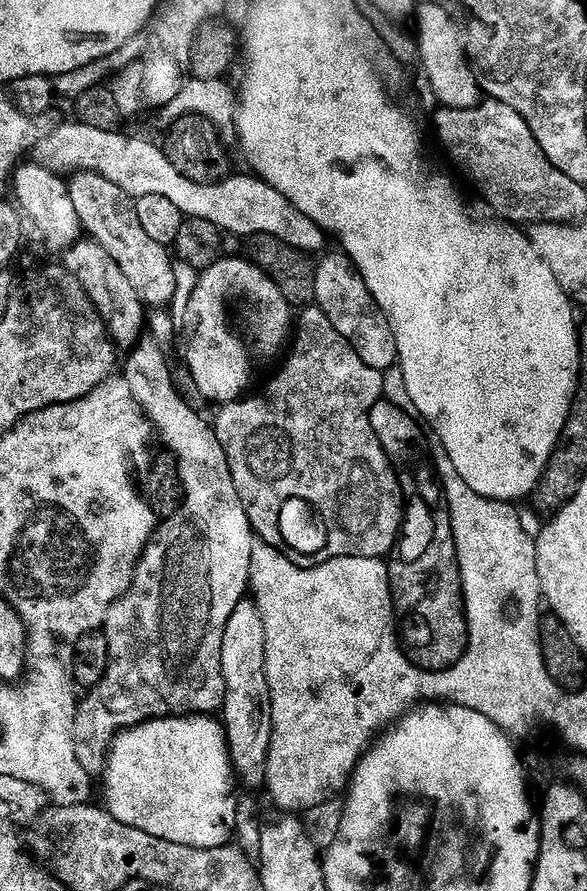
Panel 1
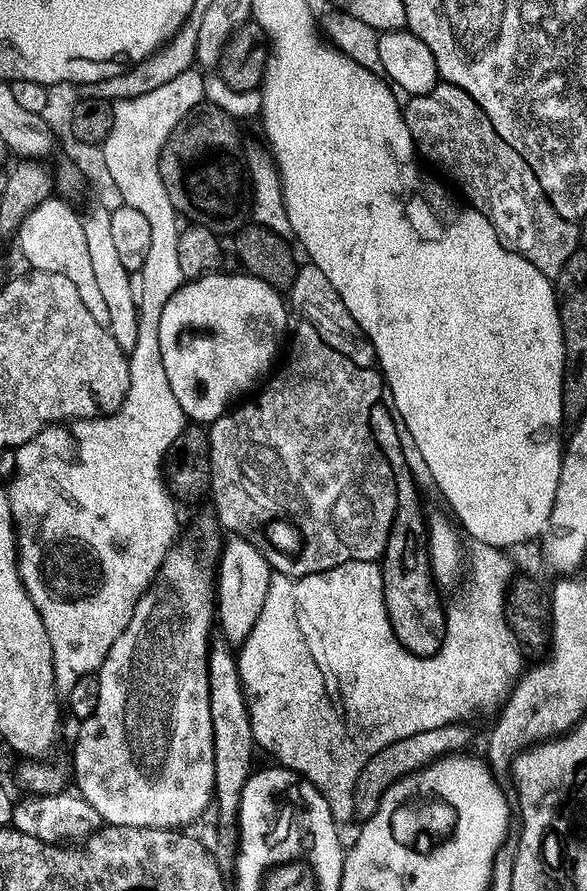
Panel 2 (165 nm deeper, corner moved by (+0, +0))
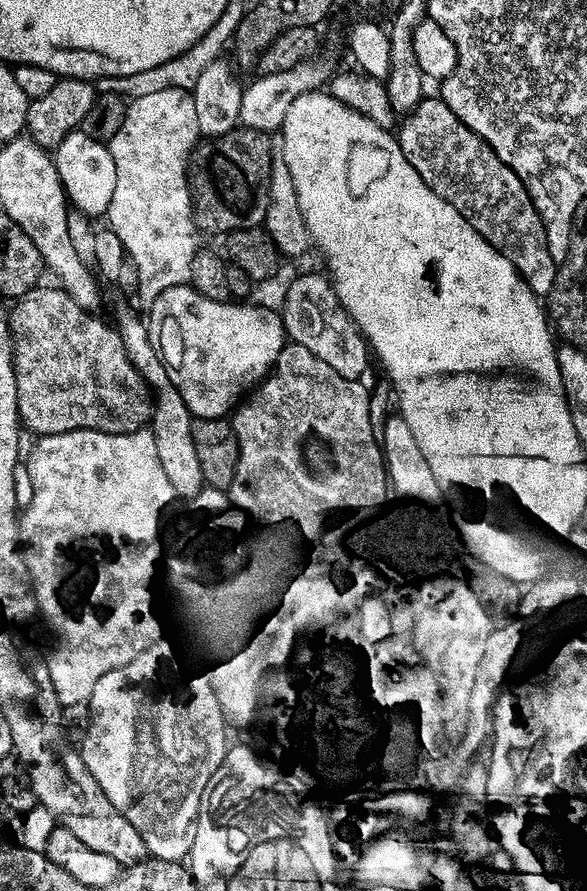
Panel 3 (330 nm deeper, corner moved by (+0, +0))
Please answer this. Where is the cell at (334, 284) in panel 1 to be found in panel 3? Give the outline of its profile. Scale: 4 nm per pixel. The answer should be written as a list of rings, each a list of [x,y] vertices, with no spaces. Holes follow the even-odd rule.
[[[316,272],[300,277],[297,275],[289,286],[282,315],[289,341],[306,346],[310,354],[322,358],[326,366],[334,366],[334,370],[346,378],[354,380],[363,377],[368,368],[368,356],[370,360],[370,345],[348,311],[341,306],[336,289],[327,275],[319,276]]]

